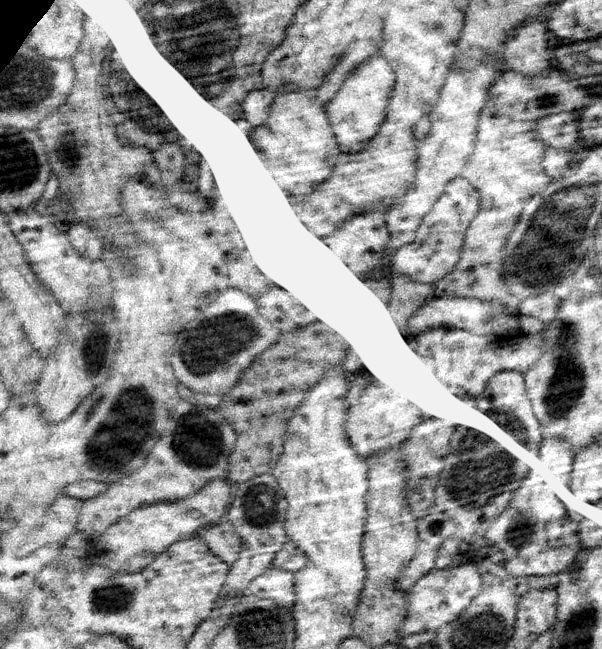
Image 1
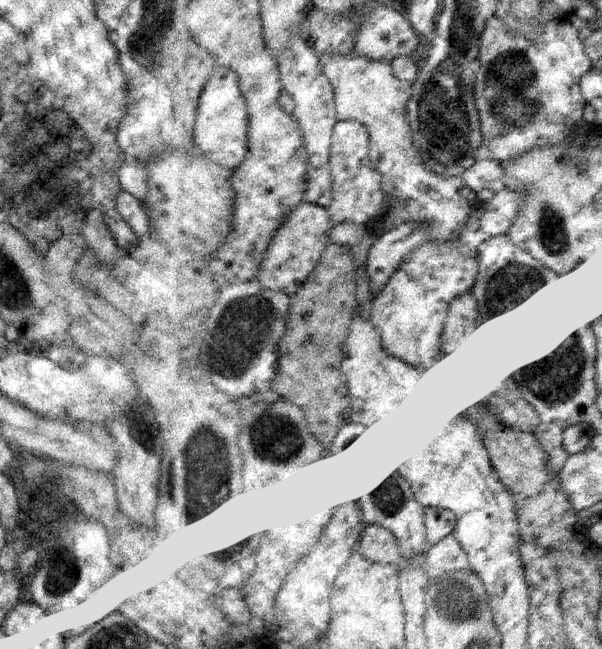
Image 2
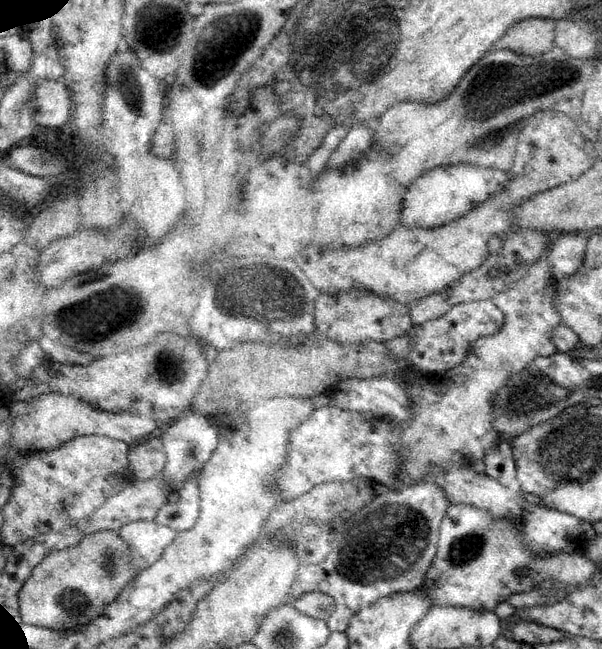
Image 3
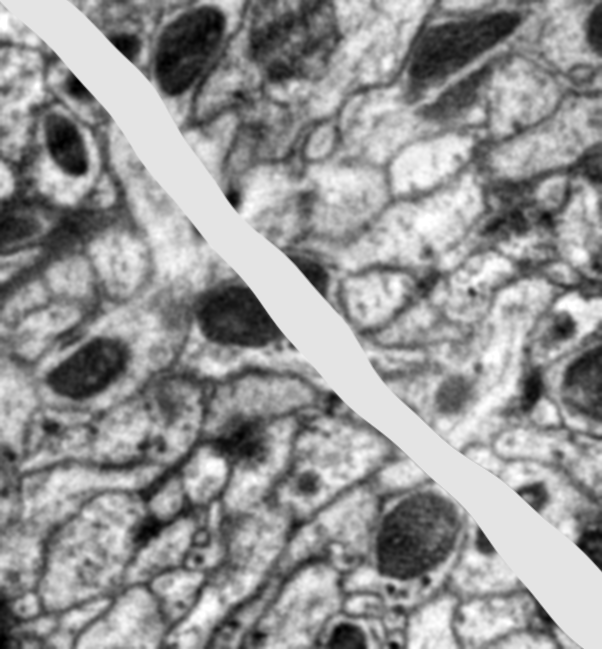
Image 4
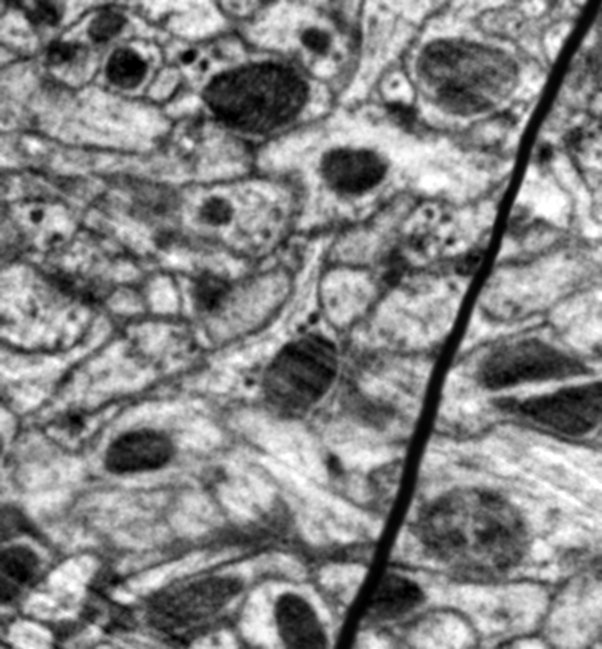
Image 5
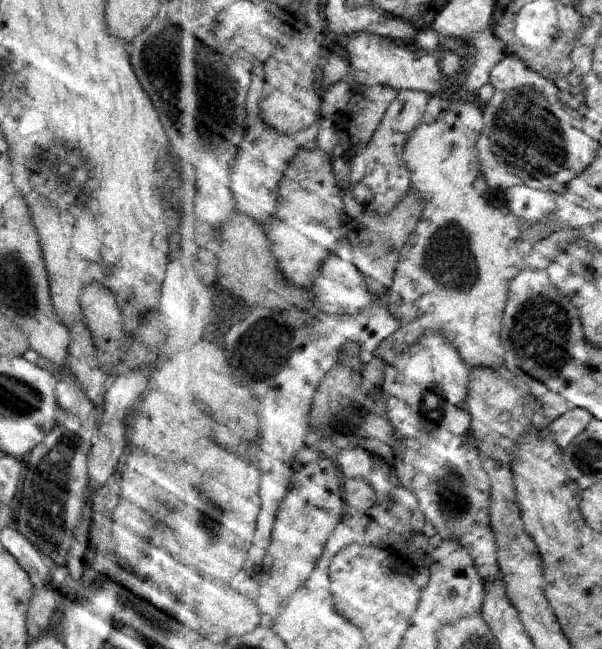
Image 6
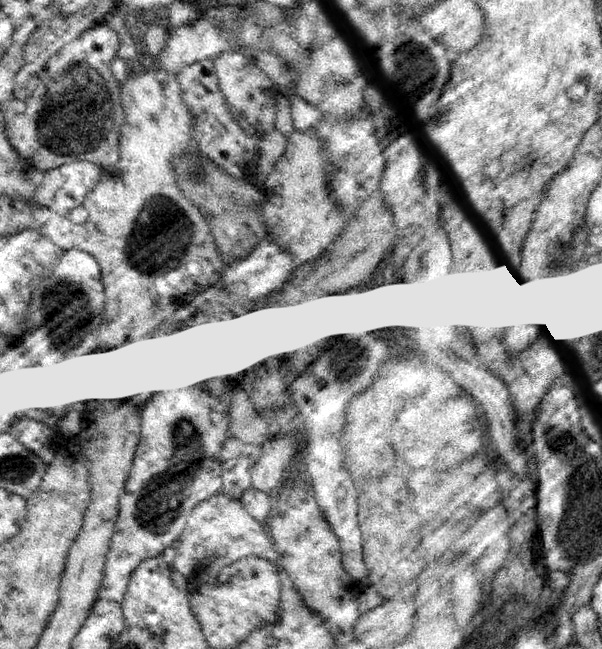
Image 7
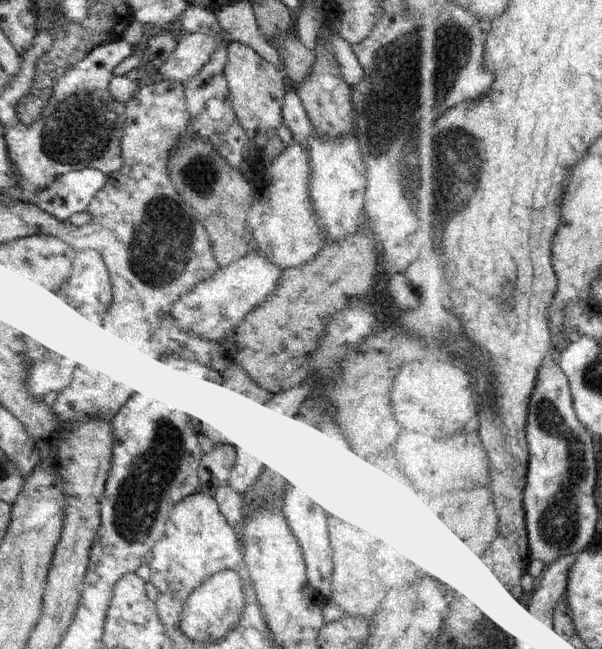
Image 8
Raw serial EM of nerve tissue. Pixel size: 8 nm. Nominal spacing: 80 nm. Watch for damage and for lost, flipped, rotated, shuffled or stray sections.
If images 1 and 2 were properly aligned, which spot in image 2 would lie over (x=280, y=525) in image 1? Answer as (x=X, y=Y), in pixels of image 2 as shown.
(x=413, y=500)

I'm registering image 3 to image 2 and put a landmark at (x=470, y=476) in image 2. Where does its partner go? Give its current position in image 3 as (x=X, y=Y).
(x=238, y=520)

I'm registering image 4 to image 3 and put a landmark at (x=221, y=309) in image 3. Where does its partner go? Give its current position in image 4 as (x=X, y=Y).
(x=210, y=336)

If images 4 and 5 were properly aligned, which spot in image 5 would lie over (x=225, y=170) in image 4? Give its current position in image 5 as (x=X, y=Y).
(x=352, y=495)

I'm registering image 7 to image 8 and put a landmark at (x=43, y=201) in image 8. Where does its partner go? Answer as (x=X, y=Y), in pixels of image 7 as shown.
(x=35, y=196)

